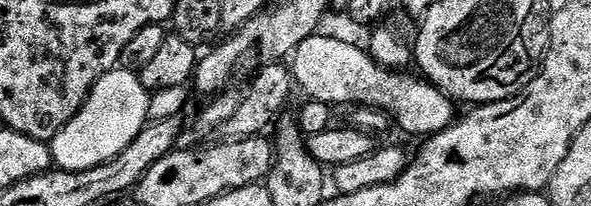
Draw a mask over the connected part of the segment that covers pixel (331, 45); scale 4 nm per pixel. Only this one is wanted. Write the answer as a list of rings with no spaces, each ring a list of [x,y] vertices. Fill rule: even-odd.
[[[316,33],[306,38],[294,51],[290,61],[293,80],[304,89],[307,98],[331,107],[352,105],[381,110],[408,134],[421,137],[437,135],[455,122],[453,100],[429,80],[385,67],[376,62],[363,46],[360,48],[348,41],[322,34]]]

